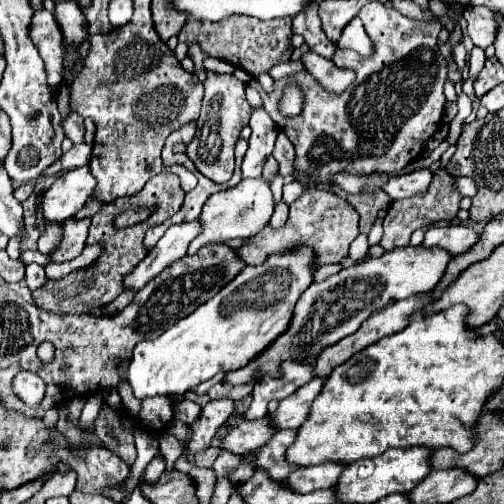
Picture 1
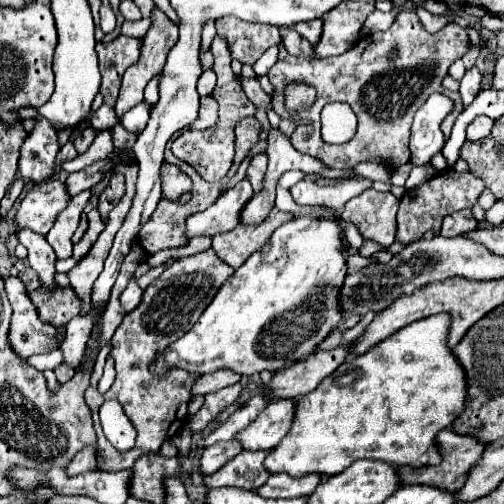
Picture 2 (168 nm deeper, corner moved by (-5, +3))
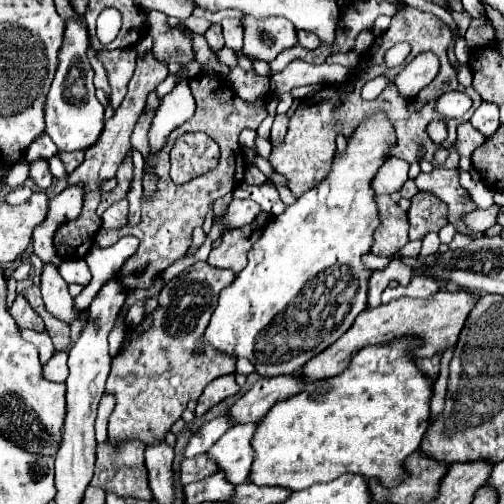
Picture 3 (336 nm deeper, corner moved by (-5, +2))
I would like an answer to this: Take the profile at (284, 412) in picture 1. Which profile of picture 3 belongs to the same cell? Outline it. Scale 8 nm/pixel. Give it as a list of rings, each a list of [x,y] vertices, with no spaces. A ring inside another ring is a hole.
[[[255,422],[235,424],[207,452],[219,464],[219,468],[225,470],[227,480],[233,484],[243,484],[249,478],[251,462],[255,458],[255,450],[251,450],[251,438],[255,434],[255,426],[257,426]]]

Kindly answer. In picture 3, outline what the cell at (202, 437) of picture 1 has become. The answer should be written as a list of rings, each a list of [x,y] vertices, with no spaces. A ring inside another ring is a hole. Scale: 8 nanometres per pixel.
[[[233,374],[215,378],[215,380],[205,388],[205,392],[201,394],[201,398],[197,400],[197,410],[195,410],[195,414],[197,414],[197,416],[203,416],[209,408],[213,408],[213,406],[219,404],[221,400],[225,400],[225,398],[237,394],[237,392],[239,392],[239,386],[237,386]]]

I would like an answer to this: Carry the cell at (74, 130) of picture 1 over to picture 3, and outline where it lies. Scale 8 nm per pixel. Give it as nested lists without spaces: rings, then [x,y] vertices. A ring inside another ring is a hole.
[[[77,150],[77,152],[61,152],[59,156],[65,162],[65,168],[67,168],[69,174],[83,162],[83,150]]]

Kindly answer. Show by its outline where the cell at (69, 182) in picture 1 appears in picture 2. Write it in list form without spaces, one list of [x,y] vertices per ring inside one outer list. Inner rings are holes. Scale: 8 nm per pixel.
[[[47,179],[41,183],[35,183],[29,193],[23,197],[17,213],[15,213],[15,225],[19,229],[31,229],[35,233],[45,235],[53,223],[55,217],[69,205],[69,195],[65,191],[65,185],[59,179]]]

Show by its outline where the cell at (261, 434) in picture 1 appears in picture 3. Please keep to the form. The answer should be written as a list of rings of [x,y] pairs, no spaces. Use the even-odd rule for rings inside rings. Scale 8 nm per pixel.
[[[199,454],[195,458],[187,458],[181,464],[181,482],[189,484],[189,482],[197,482],[203,478],[209,478],[211,474],[215,474],[215,462],[211,462],[211,458],[207,458],[207,454]]]

